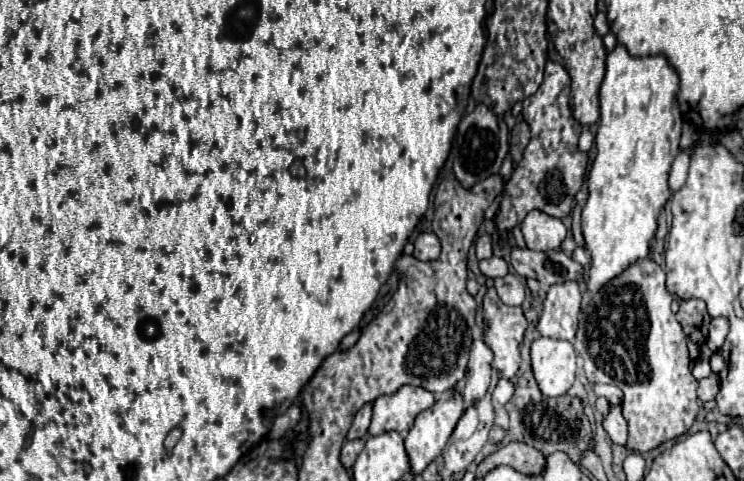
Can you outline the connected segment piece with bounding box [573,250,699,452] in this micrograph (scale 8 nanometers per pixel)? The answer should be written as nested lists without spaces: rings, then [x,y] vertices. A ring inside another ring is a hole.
[[[653,250],[647,258],[629,264],[619,276],[609,280],[591,296],[591,302],[581,312],[583,316],[573,344],[575,352],[583,360],[583,370],[591,384],[615,384],[623,390],[625,396],[621,406],[629,424],[629,440],[625,446],[631,452],[649,452],[659,444],[685,434],[699,412],[695,394],[697,380],[691,376],[693,364],[697,362],[697,348],[689,342],[689,338],[685,338],[681,324],[671,312],[673,296],[669,294],[665,280],[665,270],[655,262]]]

